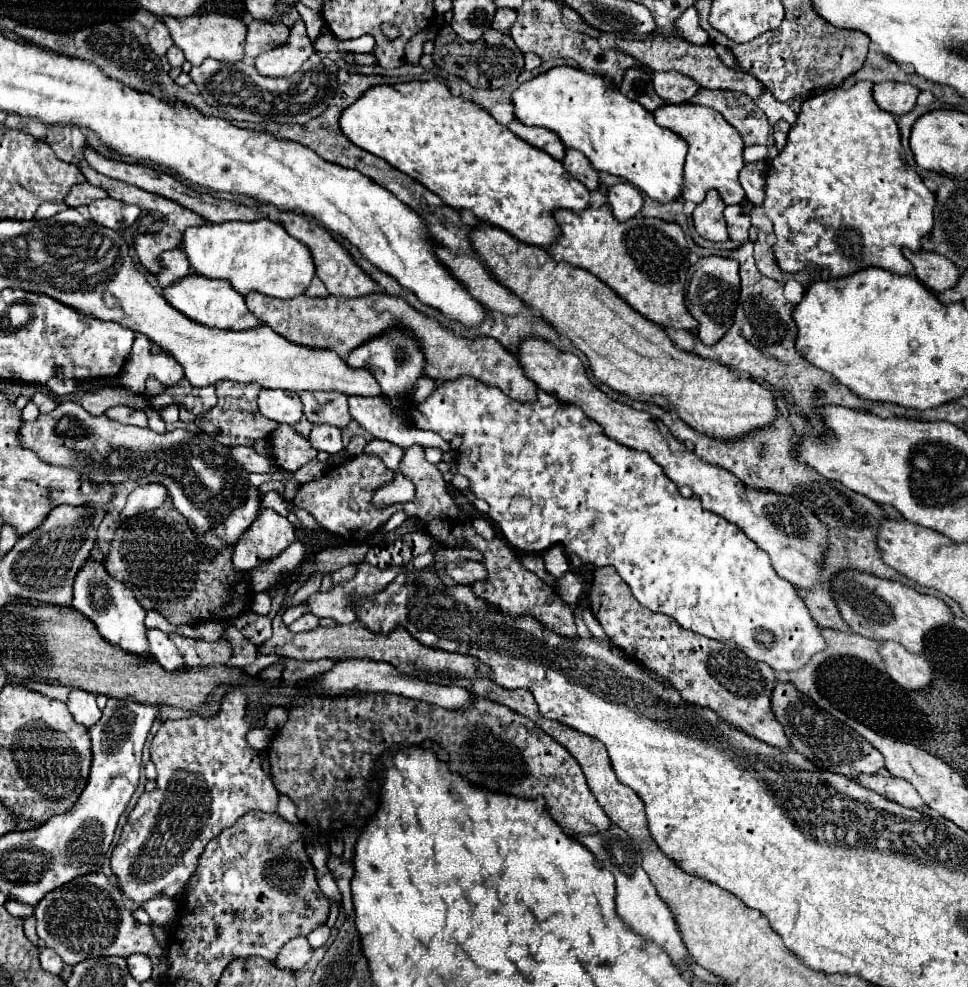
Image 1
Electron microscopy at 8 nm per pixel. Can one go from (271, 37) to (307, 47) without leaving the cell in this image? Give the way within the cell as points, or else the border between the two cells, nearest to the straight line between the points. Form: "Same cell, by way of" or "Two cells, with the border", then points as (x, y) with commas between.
Two cells, with the border (253, 60), (262, 53), (267, 53), (288, 43), (291, 35), (290, 28)

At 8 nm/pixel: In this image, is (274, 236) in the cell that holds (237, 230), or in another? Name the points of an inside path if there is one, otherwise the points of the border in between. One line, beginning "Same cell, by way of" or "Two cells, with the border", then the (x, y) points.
Same cell, by way of (250, 242)

